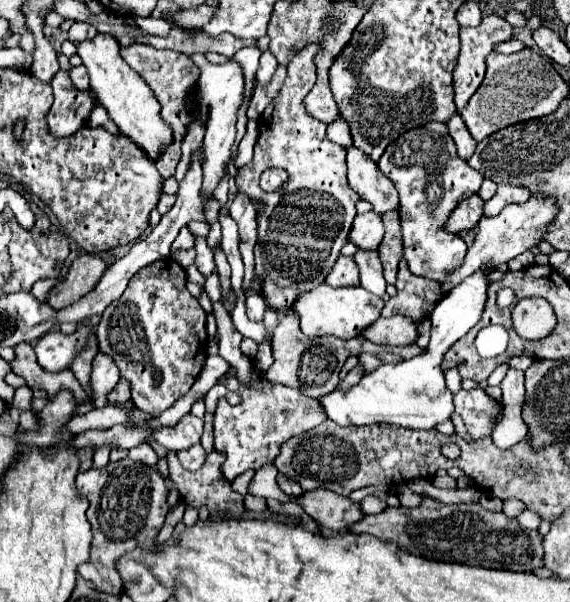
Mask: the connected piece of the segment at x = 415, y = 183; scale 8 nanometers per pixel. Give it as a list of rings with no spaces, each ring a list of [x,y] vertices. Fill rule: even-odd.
[[[430,122],[402,134],[386,148],[378,160],[378,168],[400,194],[404,258],[408,260],[412,274],[442,280],[450,270],[460,266],[466,256],[464,240],[456,234],[444,232],[448,214],[452,214],[460,200],[476,194],[484,178],[470,168],[466,160],[460,160],[454,140],[442,122]]]

